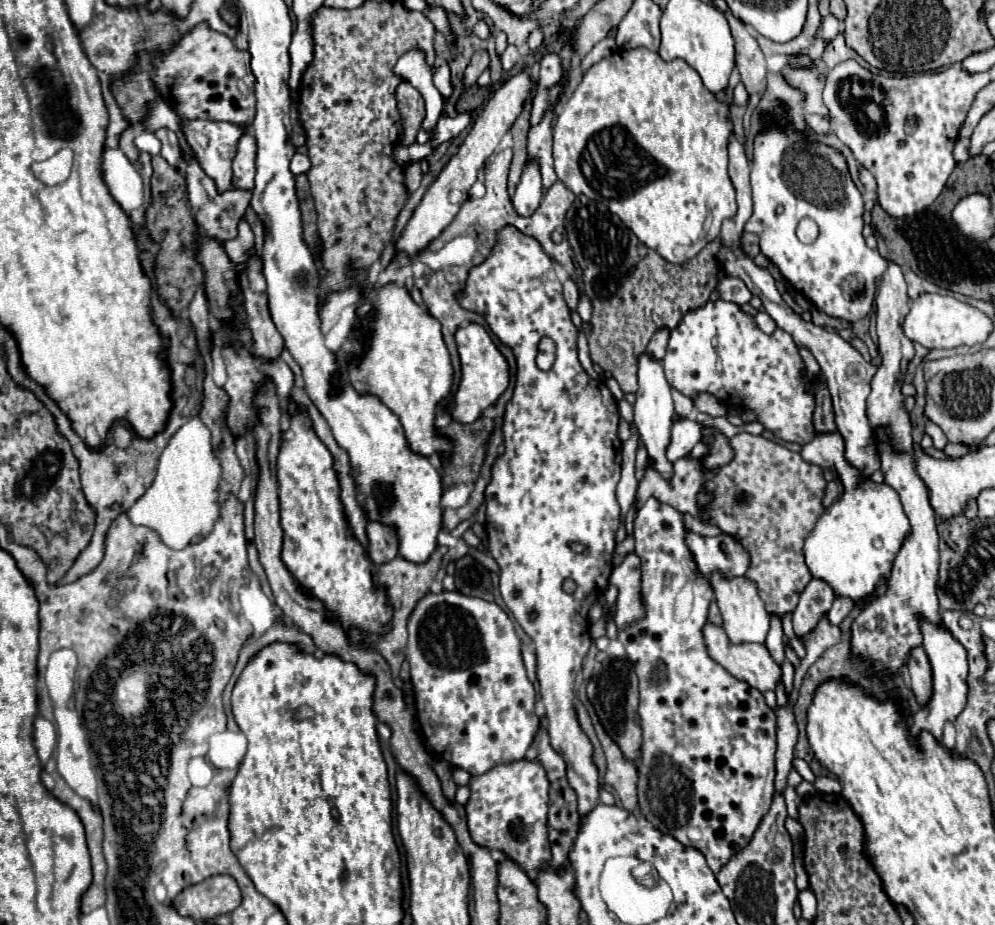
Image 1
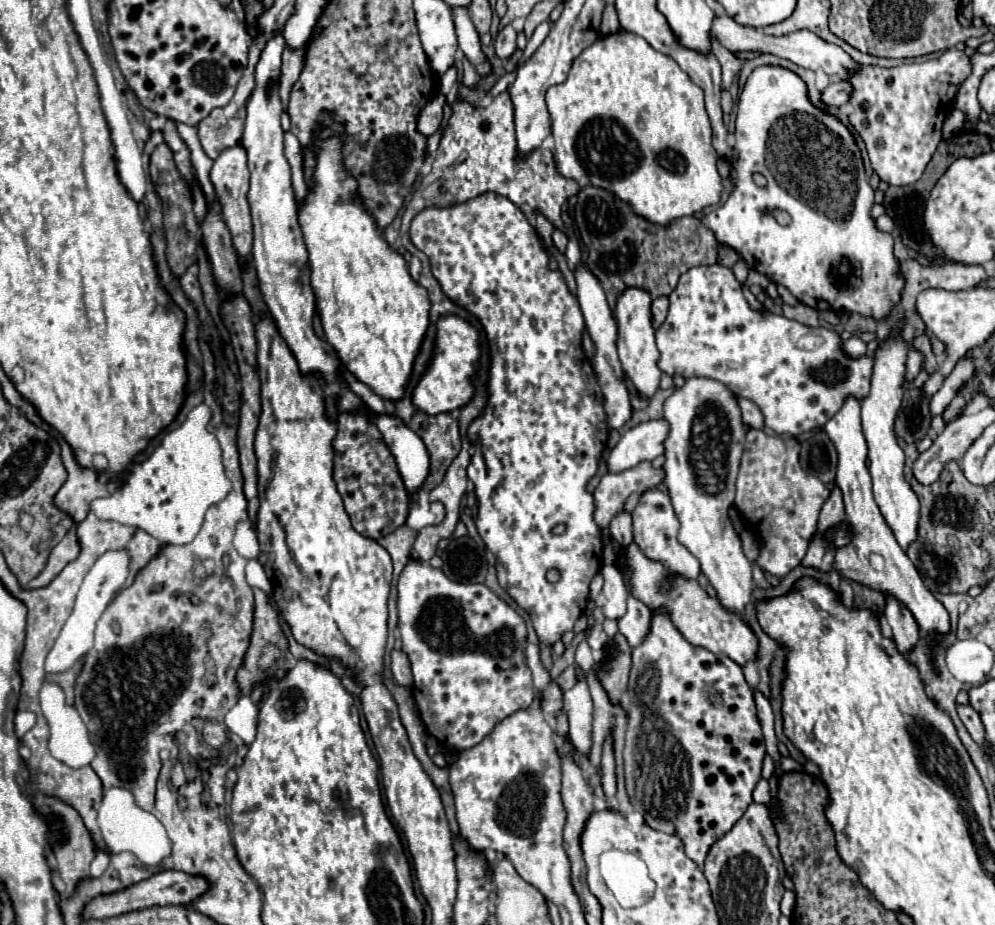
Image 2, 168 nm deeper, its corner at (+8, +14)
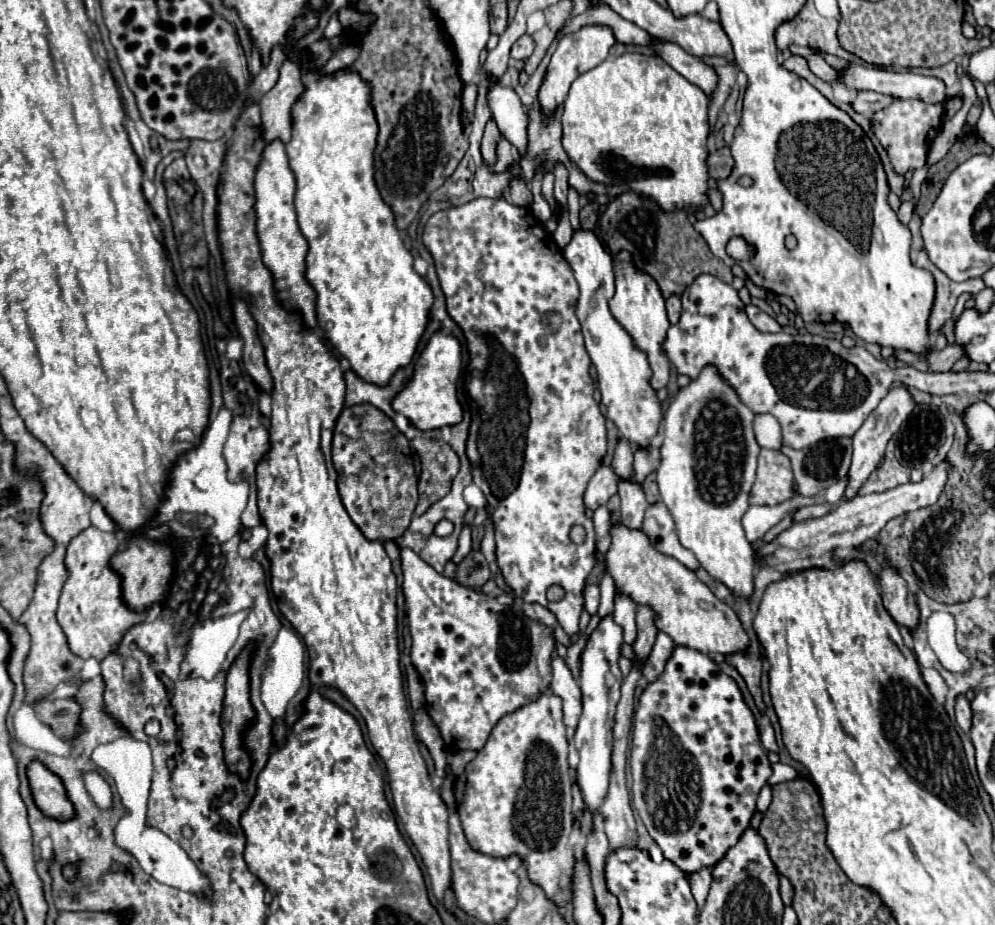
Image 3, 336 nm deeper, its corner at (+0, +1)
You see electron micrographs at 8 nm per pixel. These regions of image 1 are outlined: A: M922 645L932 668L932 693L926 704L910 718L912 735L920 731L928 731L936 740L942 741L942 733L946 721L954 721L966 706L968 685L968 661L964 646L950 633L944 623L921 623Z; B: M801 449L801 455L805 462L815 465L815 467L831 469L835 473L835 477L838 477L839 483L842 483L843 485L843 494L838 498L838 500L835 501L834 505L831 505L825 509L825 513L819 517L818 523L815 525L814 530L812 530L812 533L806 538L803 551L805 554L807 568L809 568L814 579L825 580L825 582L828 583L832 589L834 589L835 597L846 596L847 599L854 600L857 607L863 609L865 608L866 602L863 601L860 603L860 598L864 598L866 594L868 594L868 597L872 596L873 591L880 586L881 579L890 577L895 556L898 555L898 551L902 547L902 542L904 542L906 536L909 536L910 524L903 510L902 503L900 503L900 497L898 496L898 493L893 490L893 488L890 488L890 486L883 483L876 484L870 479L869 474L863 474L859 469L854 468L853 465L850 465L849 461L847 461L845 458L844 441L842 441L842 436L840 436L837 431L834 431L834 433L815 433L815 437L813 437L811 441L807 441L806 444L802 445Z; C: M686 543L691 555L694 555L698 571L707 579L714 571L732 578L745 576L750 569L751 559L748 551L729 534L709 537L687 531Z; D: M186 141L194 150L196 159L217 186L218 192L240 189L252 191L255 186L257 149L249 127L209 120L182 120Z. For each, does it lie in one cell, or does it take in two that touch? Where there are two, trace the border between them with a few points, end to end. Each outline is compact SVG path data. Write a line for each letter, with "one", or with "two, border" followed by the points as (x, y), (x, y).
A: one
B: one
C: one
D: two, border (249, 129), (237, 141), (237, 148), (234, 152), (231, 168), (231, 184), (233, 188)

